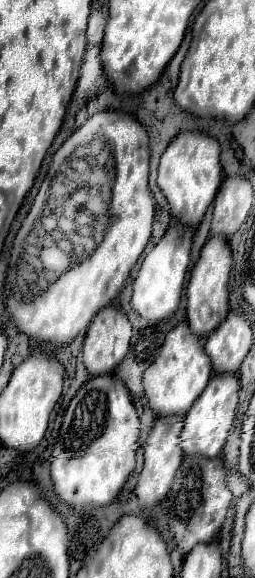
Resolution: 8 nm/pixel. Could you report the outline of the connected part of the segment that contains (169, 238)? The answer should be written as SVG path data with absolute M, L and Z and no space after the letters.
M187 225L169 227L161 241L145 255L137 279L133 283L133 309L149 321L161 321L171 317L181 301L181 291L185 283L185 273L191 261L191 243L193 243L193 229Z

